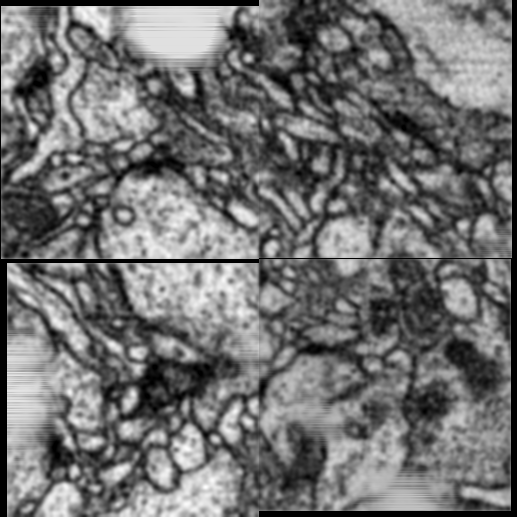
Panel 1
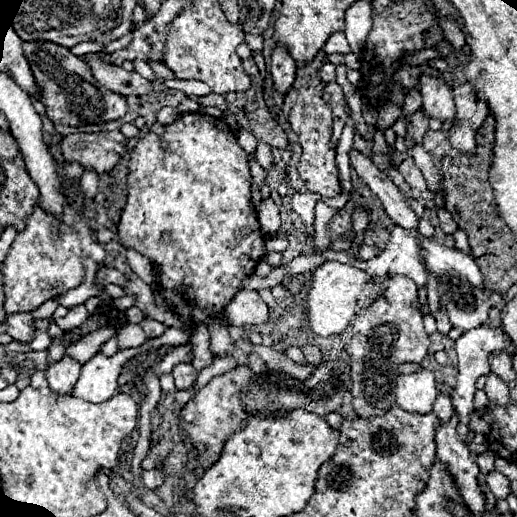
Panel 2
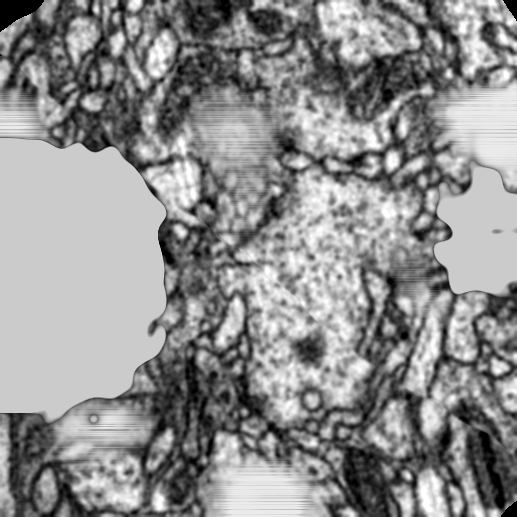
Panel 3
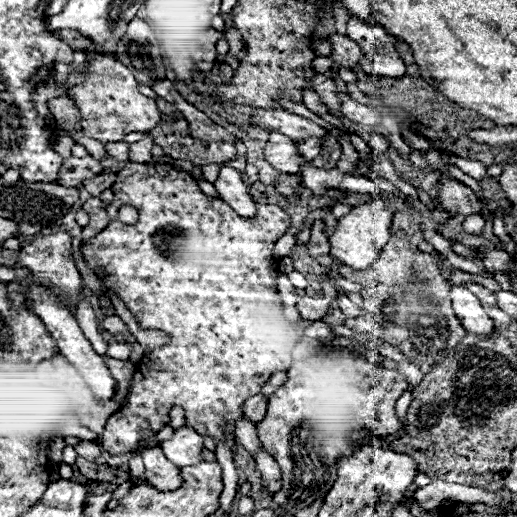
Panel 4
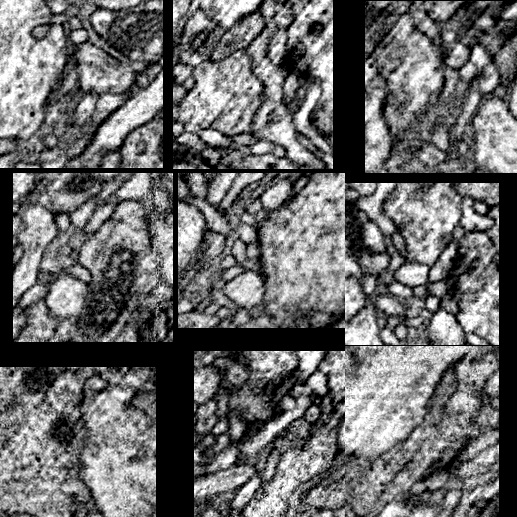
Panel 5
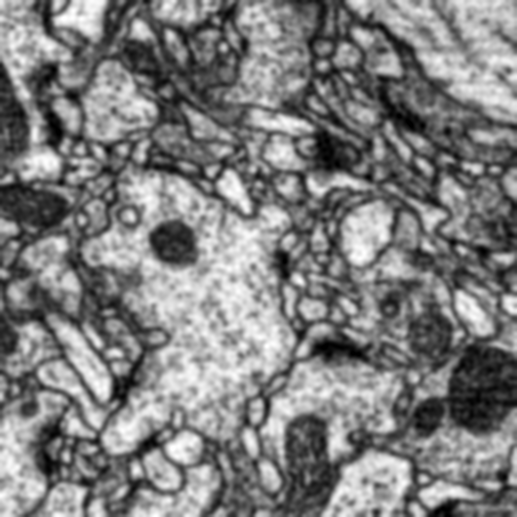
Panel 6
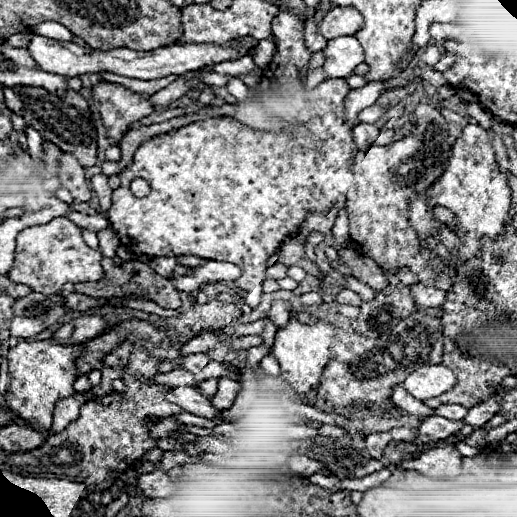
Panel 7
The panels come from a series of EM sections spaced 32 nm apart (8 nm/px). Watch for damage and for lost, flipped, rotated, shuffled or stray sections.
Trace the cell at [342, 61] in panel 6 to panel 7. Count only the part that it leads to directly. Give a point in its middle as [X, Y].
[159, 485]

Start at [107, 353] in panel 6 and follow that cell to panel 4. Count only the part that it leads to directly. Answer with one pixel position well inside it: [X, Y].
[118, 351]

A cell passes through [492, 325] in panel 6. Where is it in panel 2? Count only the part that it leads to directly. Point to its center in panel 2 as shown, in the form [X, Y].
[416, 394]

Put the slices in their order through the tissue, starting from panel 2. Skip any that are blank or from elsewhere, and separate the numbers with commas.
2, 5, 1, 7, 3, 4, 6

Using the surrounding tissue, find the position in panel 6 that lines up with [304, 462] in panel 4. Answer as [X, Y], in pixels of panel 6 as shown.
[304, 462]

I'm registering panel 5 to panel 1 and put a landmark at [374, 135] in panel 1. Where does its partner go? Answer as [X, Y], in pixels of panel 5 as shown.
[463, 481]

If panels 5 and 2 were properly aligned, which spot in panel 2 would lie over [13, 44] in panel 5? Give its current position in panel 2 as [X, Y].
[181, 171]

